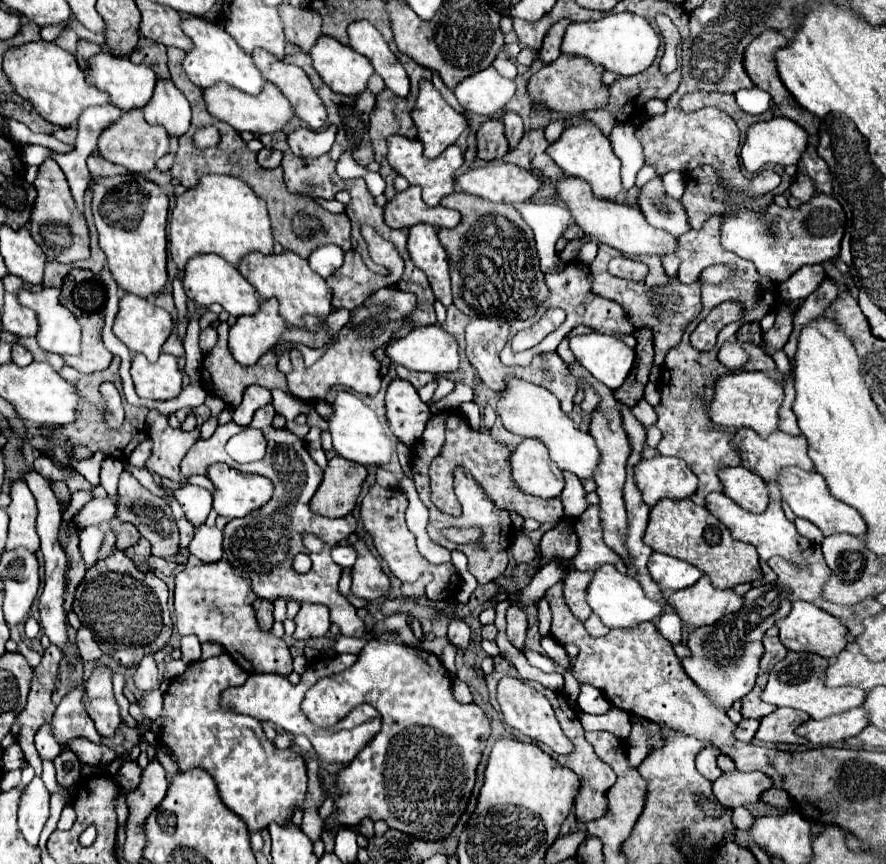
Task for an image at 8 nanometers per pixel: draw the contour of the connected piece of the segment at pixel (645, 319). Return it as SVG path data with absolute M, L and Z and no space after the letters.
M647 256L647 264L649 264L649 274L641 282L631 282L631 280L611 276L607 272L607 262L593 260L593 264L589 266L591 276L593 276L591 288L595 294L621 304L625 310L625 316L631 320L635 330L643 326L653 330L653 342L655 342L653 364L663 366L667 350L679 344L687 326L697 320L701 312L701 290L699 290L699 284L683 284L681 280L677 280L677 276L675 278L667 276L657 256Z

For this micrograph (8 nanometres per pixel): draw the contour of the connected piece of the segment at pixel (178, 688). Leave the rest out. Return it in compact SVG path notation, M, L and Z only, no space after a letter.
M227 654L189 664L181 676L173 676L169 682L163 702L163 728L157 738L161 738L163 748L167 748L177 758L181 772L193 768L203 768L205 772L209 772L217 784L223 804L229 806L229 810L235 812L247 824L249 832L259 832L273 822L289 824L297 808L305 810L309 778L303 758L293 748L277 750L277 746L267 740L259 720L243 714L237 716L237 712L225 712L221 708L221 692L229 686L243 684L247 676L249 674L243 672L243 668L239 668L239 664L235 664Z

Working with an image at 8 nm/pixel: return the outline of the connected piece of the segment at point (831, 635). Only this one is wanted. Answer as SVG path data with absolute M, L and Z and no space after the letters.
M795 602L789 616L777 622L777 628L779 628L779 638L787 650L815 652L827 660L835 658L847 644L845 626L835 616L823 612L821 608L817 608L815 604L809 604L809 602Z

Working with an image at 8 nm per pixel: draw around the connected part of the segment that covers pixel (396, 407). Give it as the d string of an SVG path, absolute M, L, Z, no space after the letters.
M401 378L389 382L385 408L387 422L393 434L405 446L413 446L423 434L427 420L431 418L431 408L425 402L421 402L417 390Z

